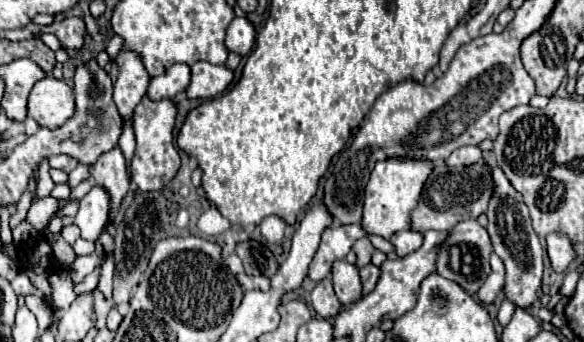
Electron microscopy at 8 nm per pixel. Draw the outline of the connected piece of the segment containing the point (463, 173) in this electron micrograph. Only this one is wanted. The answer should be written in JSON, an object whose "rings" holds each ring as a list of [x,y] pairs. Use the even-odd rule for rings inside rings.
{"rings":[[[478,162],[468,168],[452,168],[452,170],[446,164],[436,164],[434,172],[424,184],[418,206],[410,214],[412,230],[416,232],[450,230],[462,220],[478,218],[482,212],[486,212],[492,190],[494,190],[494,184],[492,184],[490,168],[484,162]]]}

